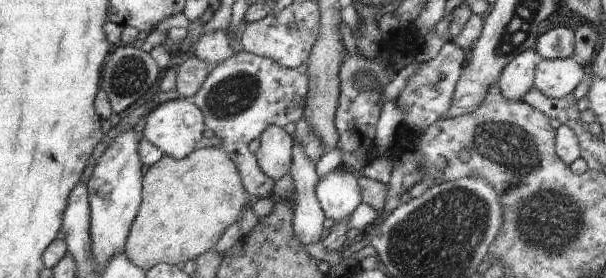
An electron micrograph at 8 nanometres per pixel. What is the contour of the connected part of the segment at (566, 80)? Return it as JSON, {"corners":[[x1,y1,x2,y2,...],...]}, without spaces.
{"corners":[[573,58,562,60,542,59,536,65,536,70,534,70,534,88,537,88,538,92,542,92,548,98,561,99,563,96,572,93,582,82,582,78,584,78,587,71,589,71,589,68,581,66]]}

